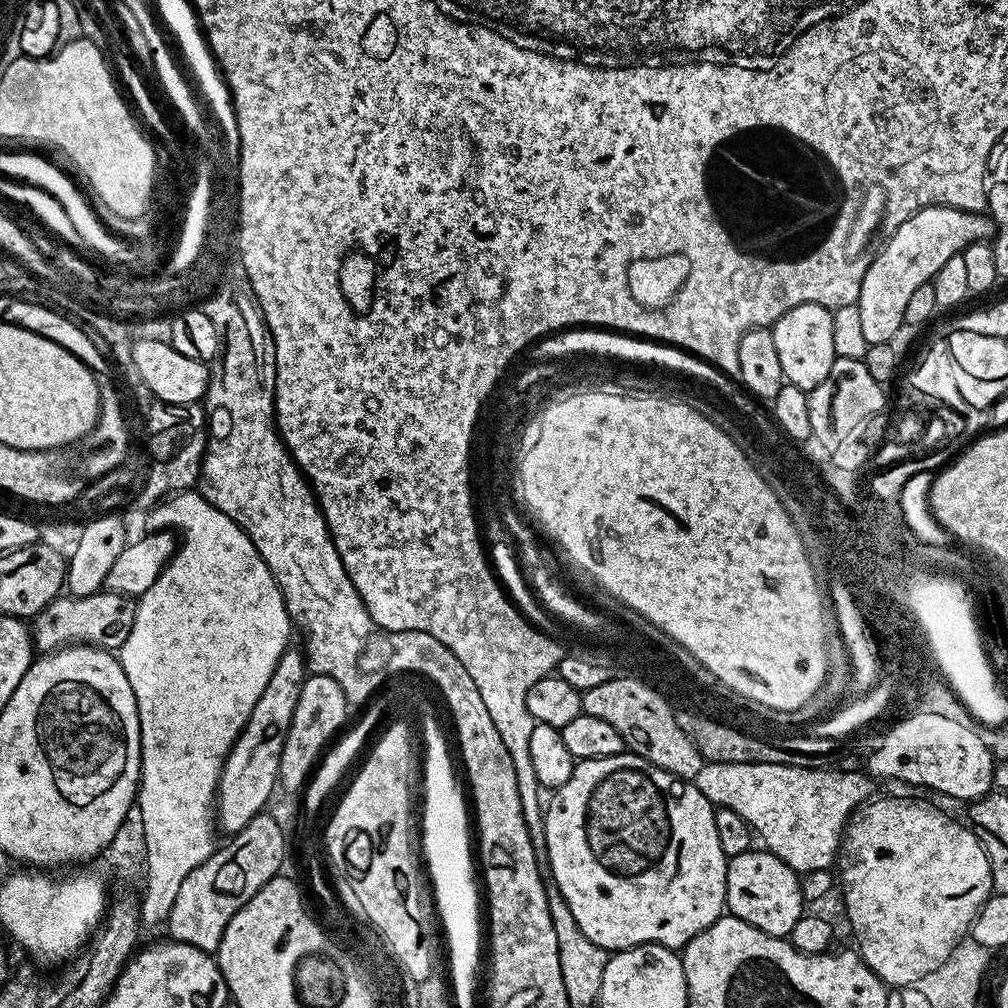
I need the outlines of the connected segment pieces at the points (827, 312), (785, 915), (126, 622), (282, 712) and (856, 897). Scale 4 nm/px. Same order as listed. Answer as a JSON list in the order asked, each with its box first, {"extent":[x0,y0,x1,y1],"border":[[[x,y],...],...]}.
[{"extent":[771,304,836,393],"border":[[[803,304],[794,306],[794,310],[782,314],[782,318],[778,318],[771,327],[774,347],[777,348],[778,358],[782,362],[785,381],[798,386],[806,393],[820,385],[822,378],[830,374],[830,366],[834,366],[836,361],[832,314],[833,309],[817,304]]]},{"extent":[727,850,806,937],"border":[[[749,850],[729,859],[727,911],[766,934],[791,937],[794,922],[798,922],[798,918],[806,912],[806,903],[800,893],[801,877],[774,853],[767,850],[756,851]]]},{"extent":[31,590,136,654],"border":[[[101,590],[89,596],[61,594],[51,600],[31,621],[32,642],[44,654],[71,644],[119,650],[130,634],[130,626],[134,626],[135,613],[136,600],[123,596],[121,592]]]},{"extent":[216,646,305,835],"border":[[[290,646],[282,654],[282,658],[278,658],[278,666],[274,674],[270,674],[270,682],[266,682],[266,690],[262,690],[262,698],[258,698],[258,706],[254,706],[246,726],[234,742],[220,772],[220,780],[217,784],[216,824],[222,832],[223,830],[228,832],[227,835],[236,835],[267,807],[270,792],[279,783],[282,746],[286,742],[286,734],[290,730],[290,718],[294,718],[294,706],[298,706],[298,694],[302,694],[305,679],[304,653],[299,647]]]},{"extent":[838,796,993,990],"border":[[[888,796],[885,800],[873,798],[867,804],[860,805],[852,813],[849,821],[844,826],[844,834],[840,841],[838,853],[838,884],[844,887],[844,908],[848,911],[848,924],[852,927],[852,932],[856,935],[855,947],[858,949],[860,957],[874,970],[874,974],[886,986],[891,986],[896,990],[903,990],[909,986],[919,985],[930,970],[938,970],[946,958],[958,947],[960,941],[969,935],[973,920],[980,913],[980,908],[988,901],[988,897],[993,895],[992,875],[990,874],[990,862],[986,850],[980,845],[975,831],[971,827],[963,828],[952,816],[947,816],[940,808],[935,808],[932,804],[927,804],[924,800],[911,800],[908,796]]]}]

